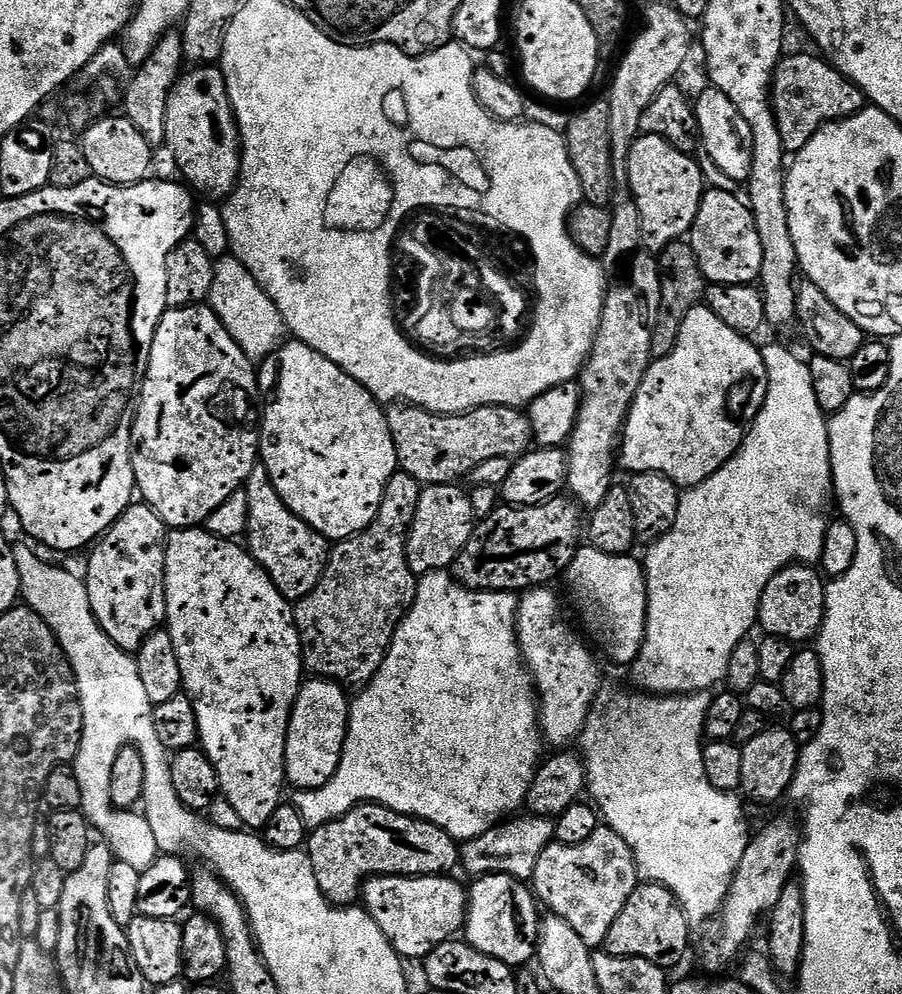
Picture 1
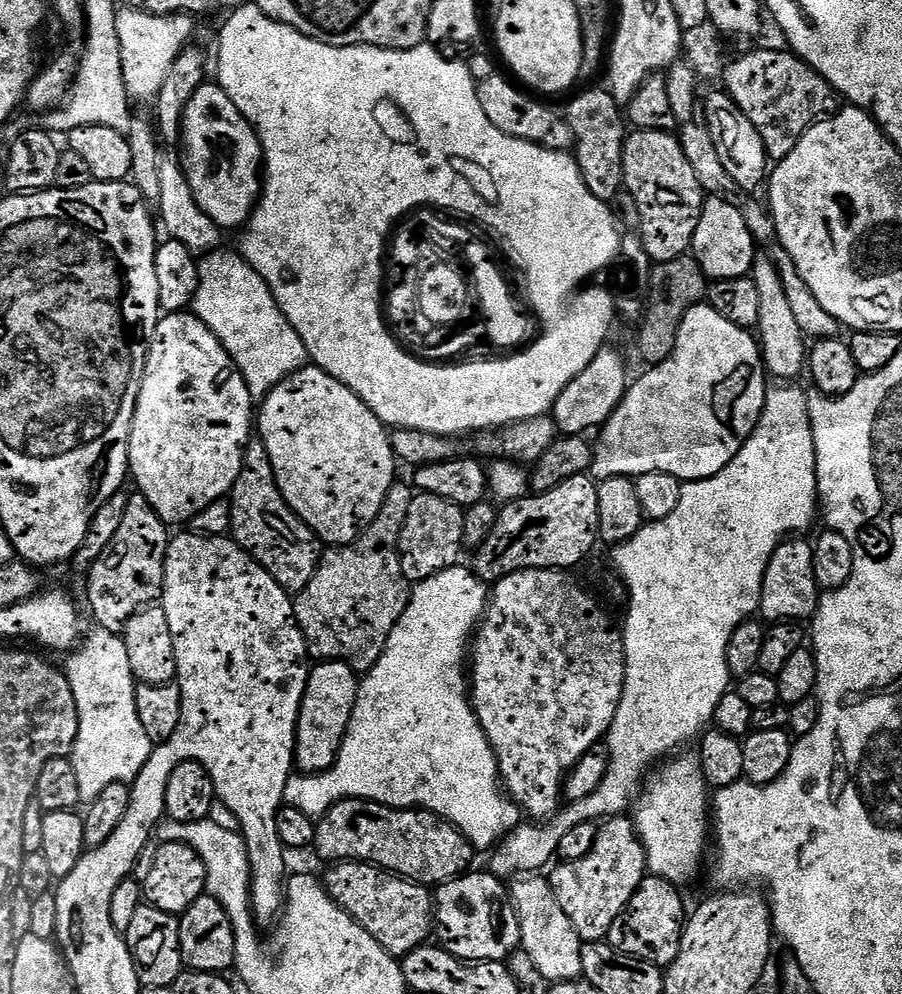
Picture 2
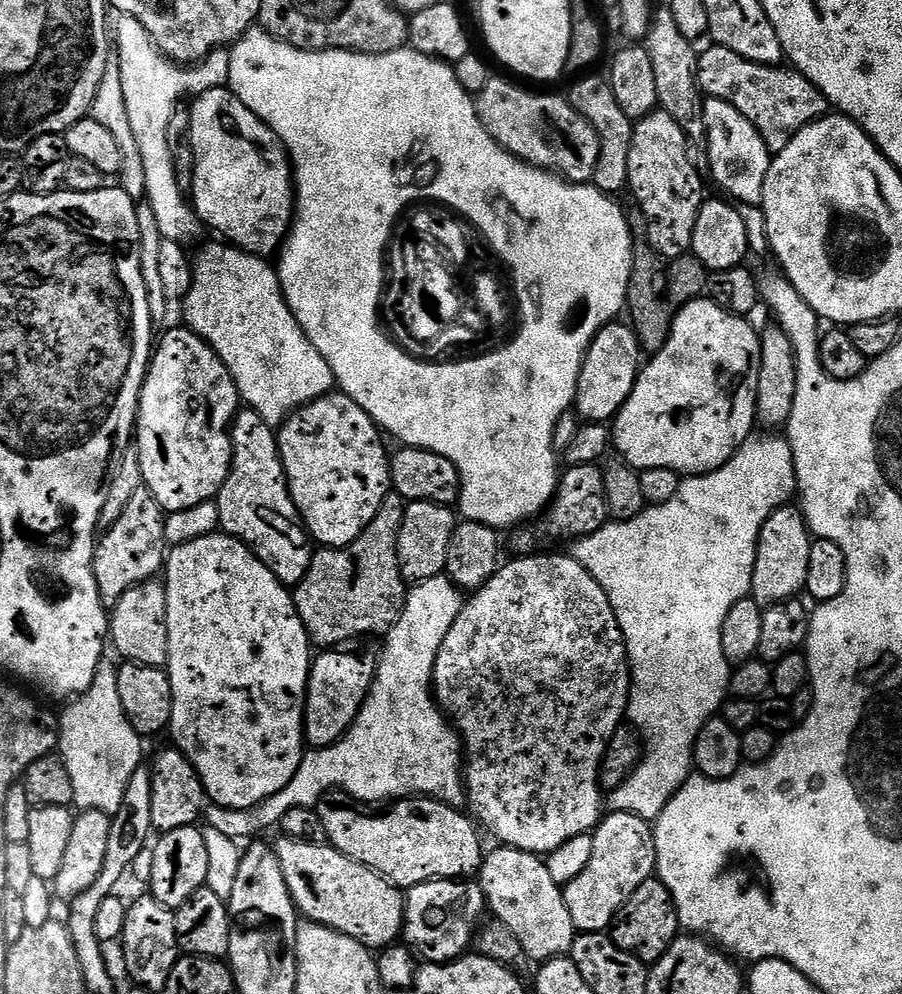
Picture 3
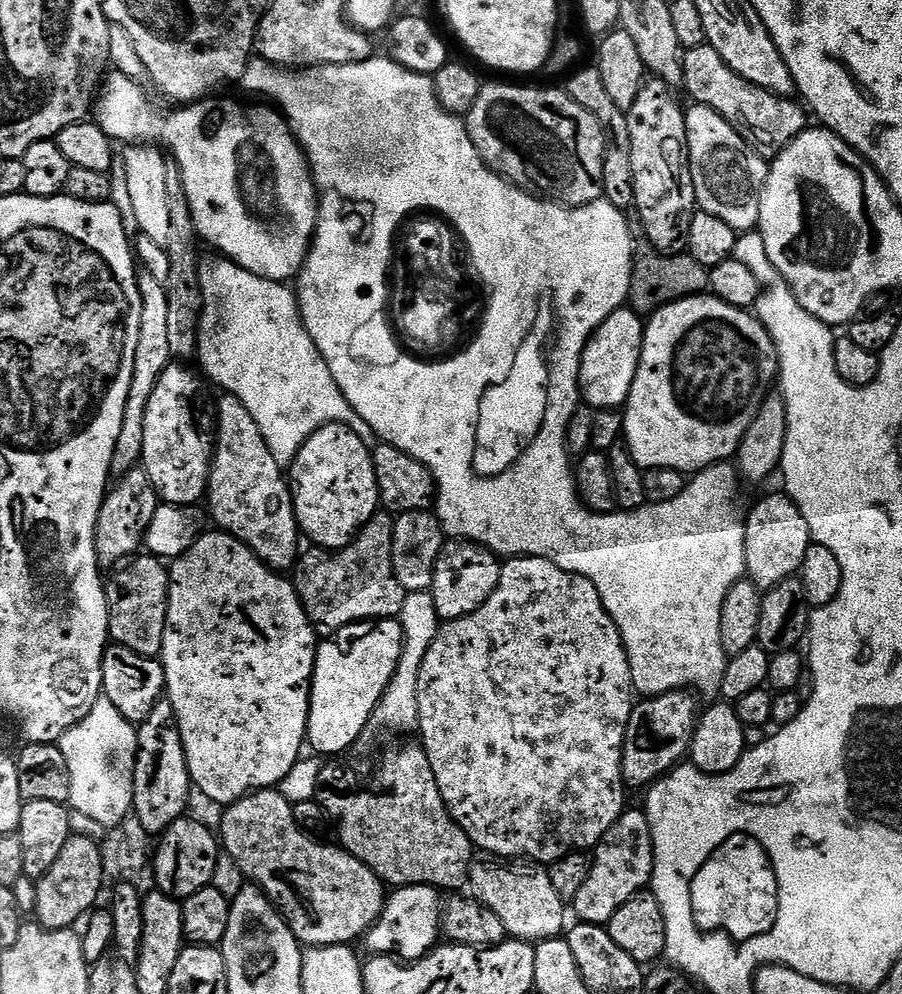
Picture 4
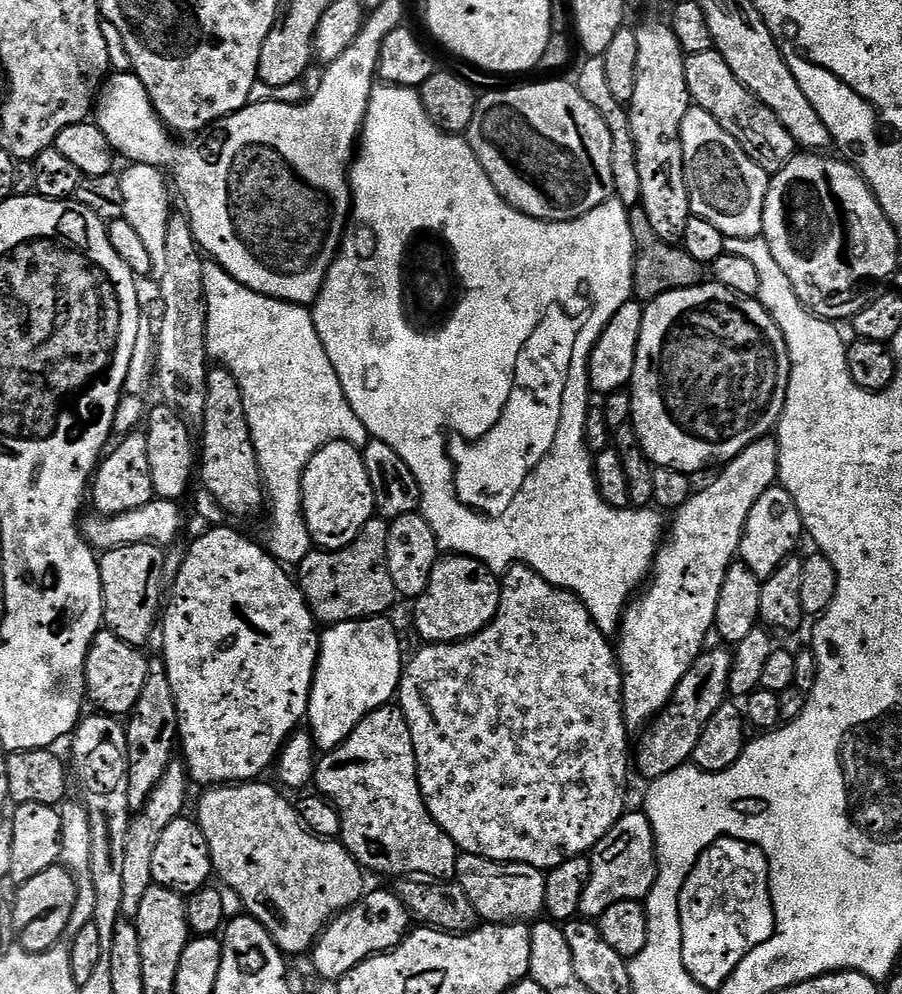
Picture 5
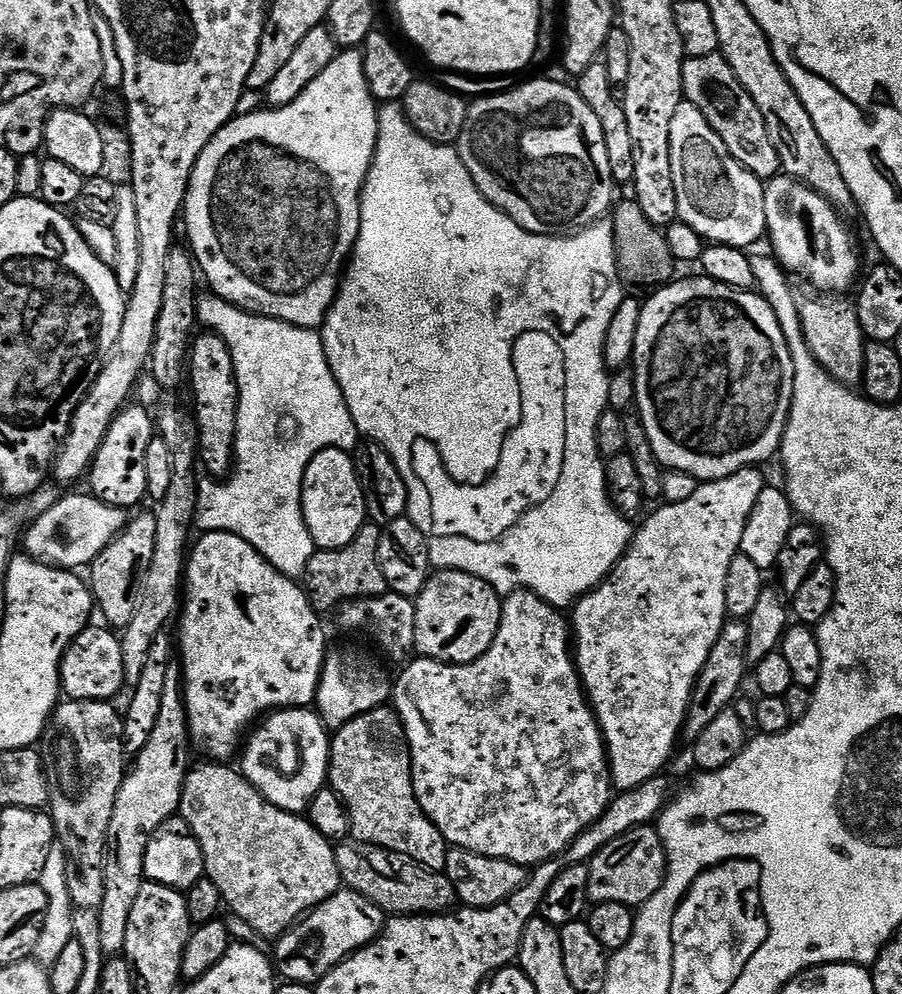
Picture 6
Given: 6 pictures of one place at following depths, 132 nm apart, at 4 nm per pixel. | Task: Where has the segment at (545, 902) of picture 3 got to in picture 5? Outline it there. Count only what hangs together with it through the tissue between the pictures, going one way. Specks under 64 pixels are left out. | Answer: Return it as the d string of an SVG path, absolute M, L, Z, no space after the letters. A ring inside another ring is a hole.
M467 854L456 858L455 879L460 888L466 890L466 898L470 898L477 917L489 924L528 922L539 917L544 912L546 898L544 878L545 873L541 869L529 864L500 864L496 860Z

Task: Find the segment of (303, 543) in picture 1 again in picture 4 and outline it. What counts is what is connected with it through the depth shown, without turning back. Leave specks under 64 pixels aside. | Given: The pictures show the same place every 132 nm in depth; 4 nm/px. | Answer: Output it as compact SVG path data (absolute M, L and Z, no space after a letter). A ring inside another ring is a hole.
M227 394L215 401L216 431L214 433L214 455L212 468L208 471L208 491L206 508L217 529L227 532L235 540L241 540L263 564L273 570L291 569L301 555L300 540L302 533L296 521L296 507L292 505L292 489L286 479L285 469L274 462L274 454L270 454L270 446L266 446L266 438L262 438L262 430L258 430L258 422L250 418L250 410L238 402L238 398Z

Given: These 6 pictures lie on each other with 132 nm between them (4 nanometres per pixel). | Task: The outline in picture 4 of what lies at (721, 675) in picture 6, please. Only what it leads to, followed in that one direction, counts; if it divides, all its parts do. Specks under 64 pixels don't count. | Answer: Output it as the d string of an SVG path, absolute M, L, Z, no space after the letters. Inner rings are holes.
M691 691L668 692L665 696L641 699L633 707L626 722L624 749L622 750L622 774L629 789L647 789L662 776L668 775L680 760L689 755L692 735L698 719L697 697Z

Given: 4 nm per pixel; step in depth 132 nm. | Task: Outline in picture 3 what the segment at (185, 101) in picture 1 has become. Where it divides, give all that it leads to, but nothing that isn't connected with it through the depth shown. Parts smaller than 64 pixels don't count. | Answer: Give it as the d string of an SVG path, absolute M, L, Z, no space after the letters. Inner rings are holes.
M227 87L212 88L190 105L194 170L190 203L209 229L221 232L227 243L253 256L268 258L279 253L294 219L296 193L290 157L279 138Z

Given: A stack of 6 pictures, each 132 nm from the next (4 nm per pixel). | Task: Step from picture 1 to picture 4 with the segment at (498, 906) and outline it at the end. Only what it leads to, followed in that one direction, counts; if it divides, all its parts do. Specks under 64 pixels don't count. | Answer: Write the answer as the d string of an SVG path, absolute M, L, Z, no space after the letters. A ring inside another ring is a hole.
M405 884L387 893L384 909L369 932L364 933L362 945L372 956L390 956L401 962L415 962L428 955L441 939L440 913L442 896L429 884Z

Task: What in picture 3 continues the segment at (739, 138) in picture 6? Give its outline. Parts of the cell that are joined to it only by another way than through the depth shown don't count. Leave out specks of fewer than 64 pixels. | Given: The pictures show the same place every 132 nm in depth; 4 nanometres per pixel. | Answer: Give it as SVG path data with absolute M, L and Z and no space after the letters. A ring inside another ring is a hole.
M711 47L705 52L703 49L696 62L696 80L701 93L713 100L732 104L734 110L738 110L738 114L742 114L742 118L749 120L758 130L769 153L786 150L797 132L829 115L828 99L801 72L788 66L755 64L729 48Z

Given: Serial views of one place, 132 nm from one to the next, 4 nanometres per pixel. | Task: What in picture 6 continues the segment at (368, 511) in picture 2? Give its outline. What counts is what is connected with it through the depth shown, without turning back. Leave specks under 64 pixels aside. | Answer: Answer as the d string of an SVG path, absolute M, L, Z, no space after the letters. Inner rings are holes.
M327 448L312 459L310 466L306 466L302 482L302 510L317 549L338 550L354 542L358 530L362 530L368 520L368 511L356 473L356 461L349 453L340 448Z

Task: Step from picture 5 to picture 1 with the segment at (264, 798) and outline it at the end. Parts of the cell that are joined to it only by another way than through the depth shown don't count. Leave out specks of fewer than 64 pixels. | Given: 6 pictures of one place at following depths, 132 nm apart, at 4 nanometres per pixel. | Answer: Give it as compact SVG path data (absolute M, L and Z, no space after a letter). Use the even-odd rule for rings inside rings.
M451 875L442 876L373 876L364 882L362 889L362 907L378 922L382 934L394 946L394 950L405 961L423 961L438 946L447 940L461 935L464 919L468 916L468 888L458 881L451 880Z

